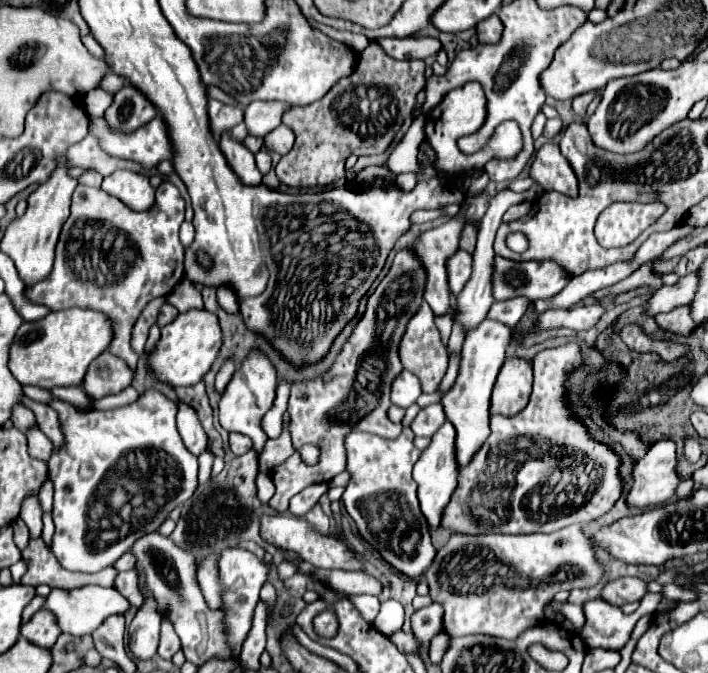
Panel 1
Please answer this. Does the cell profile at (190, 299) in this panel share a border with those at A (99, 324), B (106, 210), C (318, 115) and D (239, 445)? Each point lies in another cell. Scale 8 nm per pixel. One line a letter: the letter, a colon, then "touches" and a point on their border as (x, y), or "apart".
A: apart
B: touches (174, 287)
C: apart
D: apart

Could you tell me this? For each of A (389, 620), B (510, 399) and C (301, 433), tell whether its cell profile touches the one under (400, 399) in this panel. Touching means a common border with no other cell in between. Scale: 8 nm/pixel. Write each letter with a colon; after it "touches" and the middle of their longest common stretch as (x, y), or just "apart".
A: apart
B: apart
C: touches (391, 386)

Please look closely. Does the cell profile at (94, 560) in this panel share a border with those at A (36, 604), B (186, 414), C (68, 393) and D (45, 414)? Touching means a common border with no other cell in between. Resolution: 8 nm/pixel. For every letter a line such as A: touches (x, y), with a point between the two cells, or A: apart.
A: apart
B: touches (180, 435)
C: touches (72, 404)
D: touches (59, 425)

